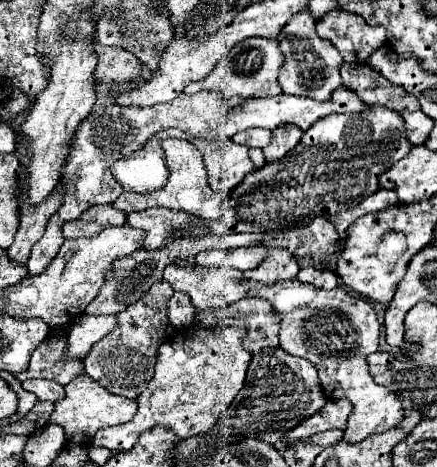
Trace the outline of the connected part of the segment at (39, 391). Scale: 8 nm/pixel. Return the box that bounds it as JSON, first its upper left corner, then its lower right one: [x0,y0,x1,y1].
[22,379,64,400]

